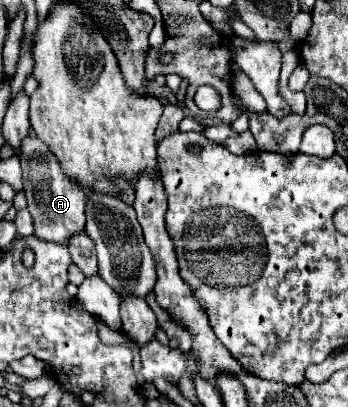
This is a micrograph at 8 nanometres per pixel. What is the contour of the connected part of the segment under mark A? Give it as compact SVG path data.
M30 132L28 138L22 142L22 180L24 194L28 200L28 212L32 214L34 222L34 236L38 236L38 240L66 244L72 238L72 234L84 230L86 224L84 192L68 180L54 154L48 152L46 144L40 142L34 136L34 132Z

